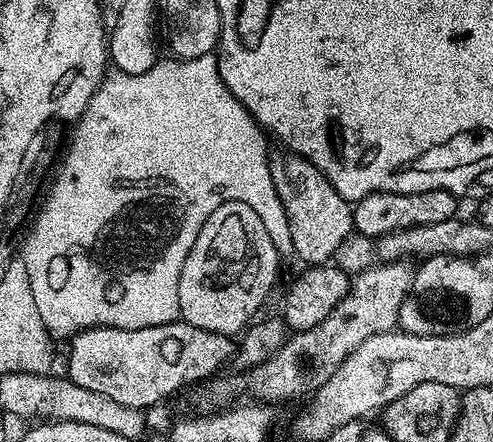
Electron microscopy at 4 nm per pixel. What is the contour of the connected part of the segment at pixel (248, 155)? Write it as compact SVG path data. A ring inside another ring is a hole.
M215 56L199 57L198 59L190 59L189 61L177 61L175 59L160 59L156 65L150 67L145 74L130 75L122 72L112 71L105 76L103 83L98 87L98 91L94 91L94 95L90 99L90 103L86 107L86 111L81 115L80 120L76 122L70 133L70 140L67 142L68 154L59 162L58 168L55 170L56 182L52 185L52 190L48 193L48 198L39 206L38 212L35 214L34 220L31 222L32 230L28 233L28 238L24 241L24 254L22 260L26 267L26 275L30 275L30 291L34 295L34 304L38 307L38 315L42 315L42 323L46 323L48 332L53 335L59 333L68 333L67 335L75 335L81 333L84 329L141 329L142 327L158 327L162 323L170 323L177 320L180 315L180 304L178 303L178 279L182 279L182 263L186 263L186 255L190 255L190 247L194 247L194 239L198 239L198 231L202 231L202 223L206 223L206 219L214 211L218 211L218 207L222 207L222 203L230 203L237 201L244 203L246 207L258 215L258 219L262 219L263 226L267 227L266 232L270 234L270 239L274 239L274 247L280 252L281 258L288 259L293 256L292 240L290 239L290 223L284 219L284 208L282 207L282 199L278 199L278 191L274 191L274 183L270 179L270 167L268 159L270 156L269 142L266 140L265 134L261 131L256 121L246 111L246 107L242 107L242 103L238 103L238 99L234 99L234 95L230 95L230 91L222 83L220 72L216 66Z

